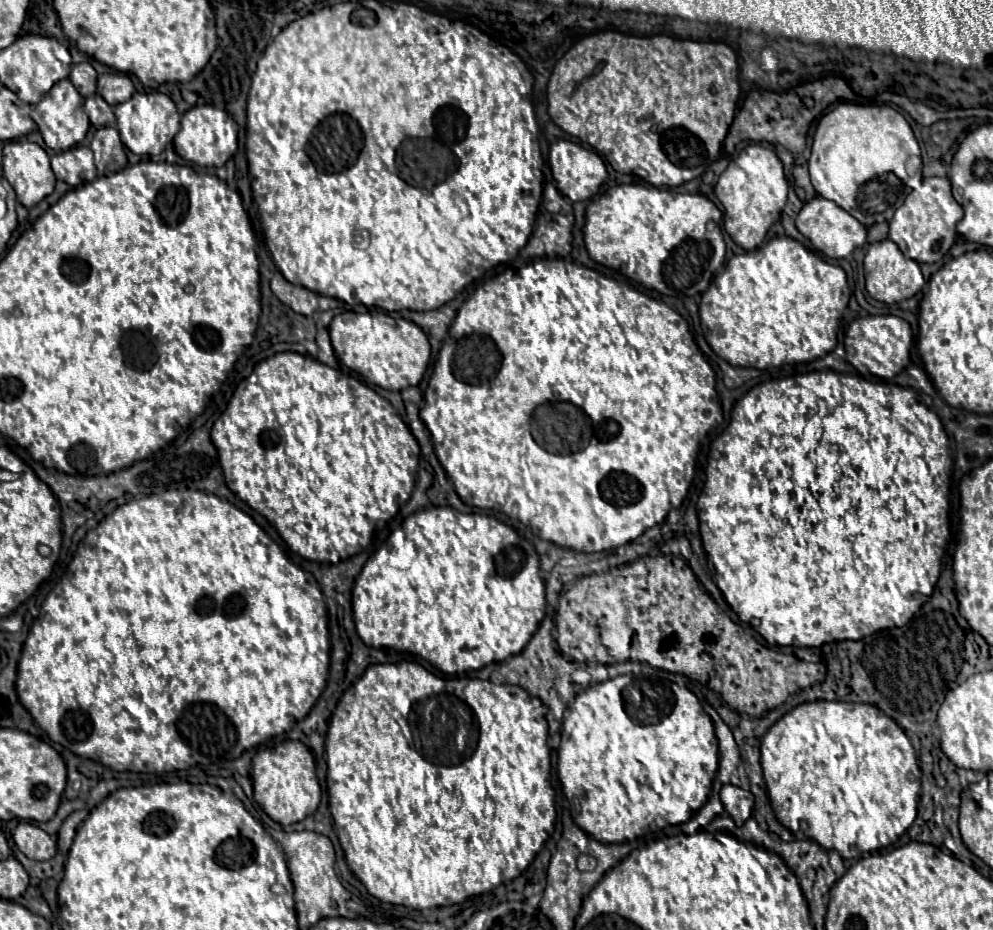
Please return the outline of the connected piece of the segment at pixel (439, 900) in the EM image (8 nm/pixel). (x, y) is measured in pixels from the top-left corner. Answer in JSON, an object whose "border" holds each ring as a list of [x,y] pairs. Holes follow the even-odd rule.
{"border":[[[402,661],[396,664],[372,664],[350,689],[344,691],[330,719],[328,735],[326,735],[326,761],[328,761],[326,783],[328,783],[329,807],[346,861],[350,857],[352,873],[364,883],[370,895],[374,895],[384,903],[404,905],[410,909],[446,907],[446,905],[462,903],[468,897],[490,893],[498,885],[515,879],[526,869],[526,865],[534,861],[536,853],[542,849],[544,841],[552,833],[556,821],[554,789],[550,785],[548,723],[546,723],[546,707],[542,705],[542,701],[532,697],[526,689],[518,685],[508,685],[508,683],[494,685],[490,681],[482,681],[478,678],[450,679],[450,681],[446,679],[446,693],[440,691],[442,691],[442,678],[436,677],[417,663]],[[526,755],[528,755],[528,779],[524,779],[526,775],[522,773]],[[462,767],[466,775],[464,787],[460,777]]]}

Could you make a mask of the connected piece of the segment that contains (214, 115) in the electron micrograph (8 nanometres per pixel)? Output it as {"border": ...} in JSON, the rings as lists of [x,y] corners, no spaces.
{"border":[[[197,105],[182,117],[182,127],[174,137],[174,149],[180,157],[194,161],[202,167],[222,167],[236,153],[238,125],[230,113],[212,105]]]}

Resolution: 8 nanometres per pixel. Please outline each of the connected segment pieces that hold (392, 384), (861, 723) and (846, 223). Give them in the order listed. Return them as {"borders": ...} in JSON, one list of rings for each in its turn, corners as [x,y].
{"borders":[[[[368,310],[366,313],[344,311],[332,319],[328,331],[332,347],[346,367],[360,373],[368,383],[390,391],[418,385],[430,361],[426,333],[416,323],[402,317],[394,319],[382,310]]],[[[814,701],[814,703],[802,703],[794,707],[790,713],[782,715],[762,737],[762,769],[764,769],[764,781],[768,787],[768,795],[772,801],[772,807],[776,811],[778,821],[790,829],[792,833],[802,831],[808,839],[816,841],[824,849],[834,849],[840,853],[845,860],[854,859],[856,850],[862,853],[872,852],[880,848],[892,845],[917,817],[918,795],[920,795],[920,767],[916,759],[916,751],[908,739],[908,735],[896,725],[894,719],[890,719],[886,713],[882,713],[878,707],[868,703],[846,703],[846,701]]],[[[820,195],[810,199],[808,203],[804,203],[800,213],[796,215],[796,229],[830,259],[844,259],[854,249],[858,249],[866,243],[866,227],[858,219],[854,219],[850,213],[846,213],[842,207],[838,207],[836,203],[820,197]]]]}

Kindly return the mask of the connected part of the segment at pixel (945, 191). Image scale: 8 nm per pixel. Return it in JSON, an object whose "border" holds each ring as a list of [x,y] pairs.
{"border":[[[928,177],[922,187],[912,191],[904,205],[890,219],[888,239],[898,245],[898,249],[918,263],[936,263],[956,241],[956,223],[962,219],[962,207],[954,201],[948,177]]]}

